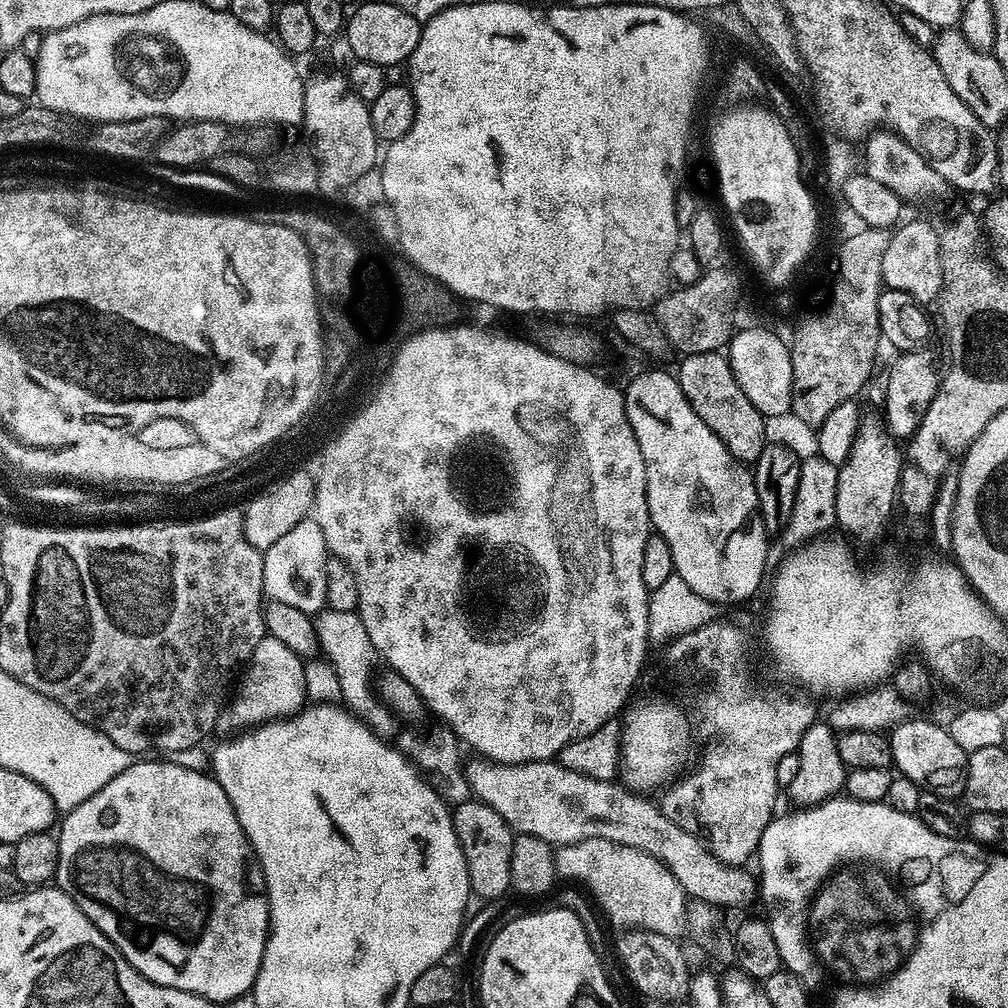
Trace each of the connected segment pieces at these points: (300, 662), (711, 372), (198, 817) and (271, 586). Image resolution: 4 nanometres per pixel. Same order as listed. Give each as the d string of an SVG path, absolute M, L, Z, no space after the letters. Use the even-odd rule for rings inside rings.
M264 635L262 642L258 642L258 646L254 650L254 654L249 658L246 667L243 669L244 677L239 677L238 687L235 689L234 695L230 700L230 708L232 704L232 712L229 710L221 711L218 721L219 731L236 732L241 730L253 730L261 725L270 724L273 720L283 720L289 716L295 716L301 708L305 707L306 697L304 688L304 671L305 661L298 655L294 654L294 650L290 650L290 646L286 646L286 642L278 642L278 638L270 635Z
M723 351L694 352L683 357L678 371L678 379L682 386L682 394L690 402L694 414L718 434L722 446L730 450L730 454L739 460L741 465L755 465L756 460L762 454L765 444L769 443L766 417L742 394L738 382L732 373L732 367L728 364L728 357Z
M152 758L141 759L144 760L141 764L140 761L133 762L126 770L122 770L122 774L110 778L110 782L106 782L106 786L102 786L102 790L98 790L98 794L86 798L86 802L82 802L76 808L70 809L63 819L59 821L58 829L60 828L60 832L58 831L58 839L60 849L58 850L58 870L54 877L55 883L64 893L71 896L72 901L82 910L82 914L86 914L86 918L90 918L90 922L94 922L94 926L98 926L98 930L102 930L102 934L106 934L106 938L110 938L110 942L114 942L114 946L123 954L126 962L130 962L130 966L134 966L134 970L138 970L150 982L154 982L158 986L186 990L190 994L198 994L202 998L213 1002L219 1002L219 1000L221 1002L227 1002L239 996L247 997L251 993L254 982L258 978L258 970L262 966L262 954L266 950L266 942L268 941L268 894L264 890L264 875L260 869L260 863L257 862L256 855L252 853L252 844L246 838L246 834L234 814L234 806L230 802L226 790L222 790L222 786L216 781L215 775L209 774L208 772L195 773L194 770L187 769L186 766L169 763L164 758L156 758L160 760L148 759Z
M314 518L298 522L274 546L263 549L264 595L269 601L287 602L298 610L315 614L326 605L326 562L330 555L322 538L322 526Z

